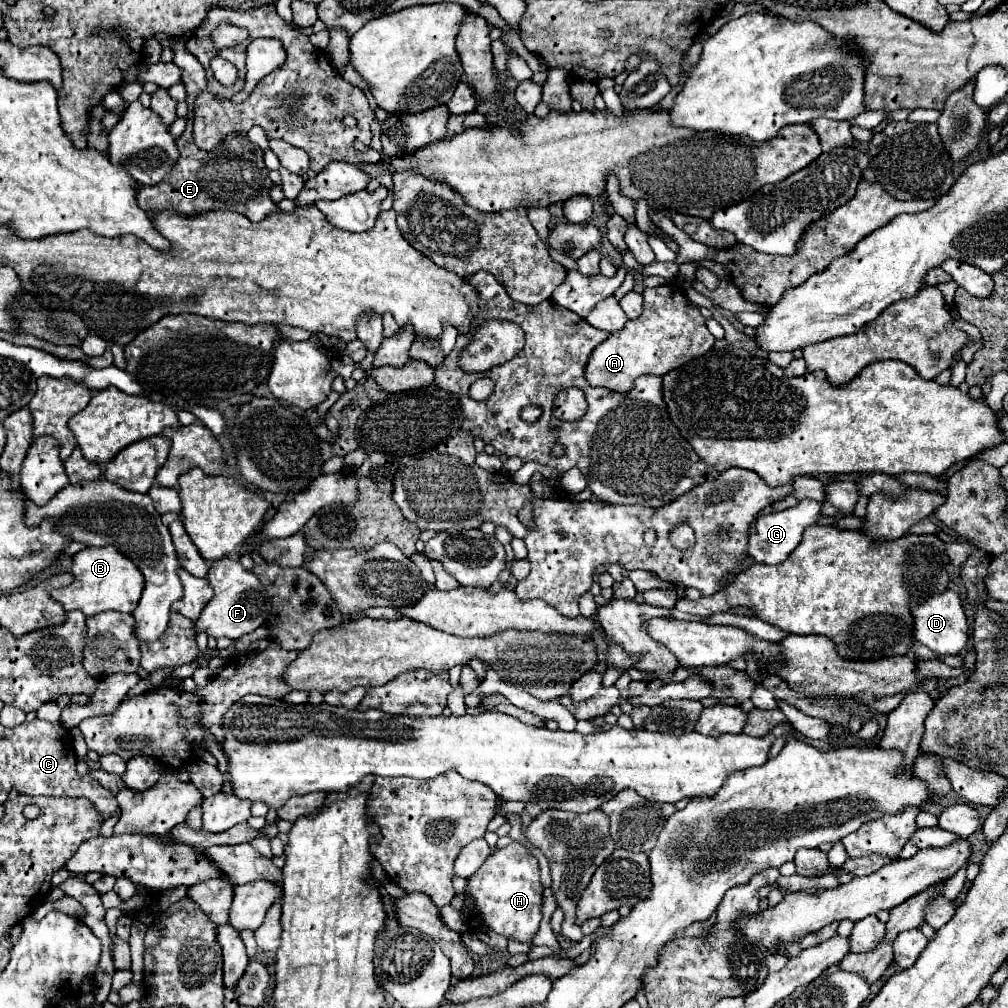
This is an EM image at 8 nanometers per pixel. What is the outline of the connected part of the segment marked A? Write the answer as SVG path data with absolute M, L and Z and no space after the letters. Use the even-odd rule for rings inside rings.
M658 286L658 288L646 288L644 290L644 312L636 320L628 320L628 324L620 332L612 332L606 342L596 346L596 350L590 354L590 360L584 368L584 378L590 386L604 386L614 392L630 392L634 386L634 380L642 374L654 374L664 376L668 370L674 370L686 362L690 362L696 356L702 356L708 352L714 344L714 336L706 328L706 320L700 314L698 308L686 304L686 294L682 290L676 290L672 286Z

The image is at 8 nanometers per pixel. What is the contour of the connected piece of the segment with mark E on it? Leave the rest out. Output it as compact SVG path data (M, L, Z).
M186 116L186 130L176 140L180 158L168 178L156 186L136 184L136 202L144 212L156 210L178 210L180 214L200 214L208 210L234 210L244 214L252 222L260 222L268 214L276 212L276 204L270 200L268 190L272 180L268 178L268 168L262 158L262 148L252 144L246 136L228 138L218 150L204 152L196 148L192 140L192 116Z

